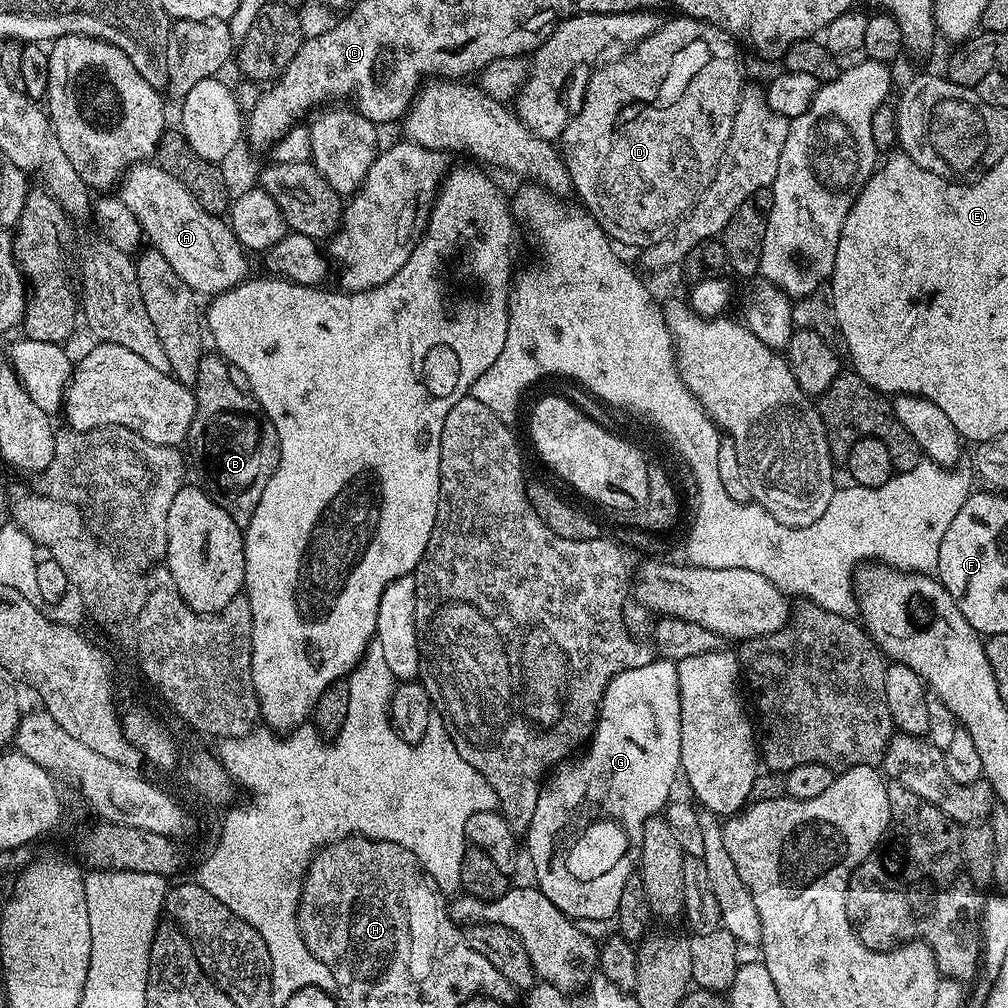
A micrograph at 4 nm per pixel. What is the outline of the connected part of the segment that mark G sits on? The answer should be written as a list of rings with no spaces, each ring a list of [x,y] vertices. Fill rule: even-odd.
[[[657,658],[646,666],[619,672],[606,686],[596,728],[584,750],[581,756],[576,754],[557,764],[545,779],[526,833],[528,856],[536,871],[535,886],[565,915],[576,922],[611,921],[618,910],[618,898],[622,898],[622,886],[626,886],[626,878],[633,876],[640,863],[644,824],[669,803],[676,776],[678,780],[681,775],[676,664]]]

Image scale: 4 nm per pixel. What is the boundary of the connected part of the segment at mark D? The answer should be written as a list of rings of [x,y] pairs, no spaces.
[[[676,18],[673,24],[661,23],[659,30],[635,45],[629,51],[632,53],[625,60],[620,60],[617,64],[608,64],[605,68],[597,67],[587,77],[589,80],[584,88],[584,101],[581,102],[577,112],[575,109],[574,115],[564,128],[562,155],[564,165],[568,168],[572,179],[575,195],[580,195],[581,202],[585,204],[581,205],[617,245],[629,244],[632,248],[643,250],[654,242],[666,238],[672,233],[673,228],[691,212],[700,195],[706,190],[706,186],[710,186],[716,167],[720,164],[722,154],[726,150],[726,142],[730,142],[730,130],[734,126],[734,114],[740,101],[740,92],[746,87],[744,68],[740,65],[740,52],[736,48],[739,48],[737,41],[729,38],[720,29],[712,27],[711,24],[705,24],[702,20]]]

